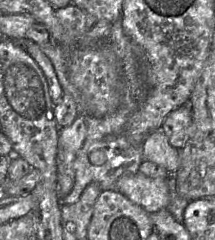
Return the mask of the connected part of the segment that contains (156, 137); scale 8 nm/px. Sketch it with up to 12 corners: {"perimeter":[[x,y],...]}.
{"perimeter":[[161,130],[143,143],[143,158],[175,176],[180,152]]}

